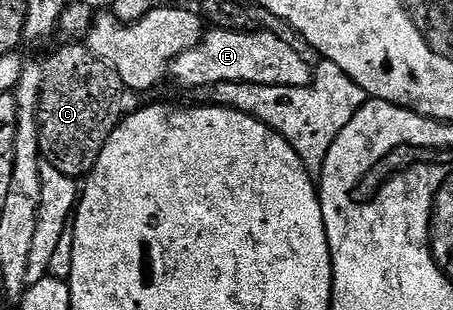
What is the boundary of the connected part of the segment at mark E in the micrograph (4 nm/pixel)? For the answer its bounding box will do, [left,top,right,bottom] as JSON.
[169,28,313,88]

